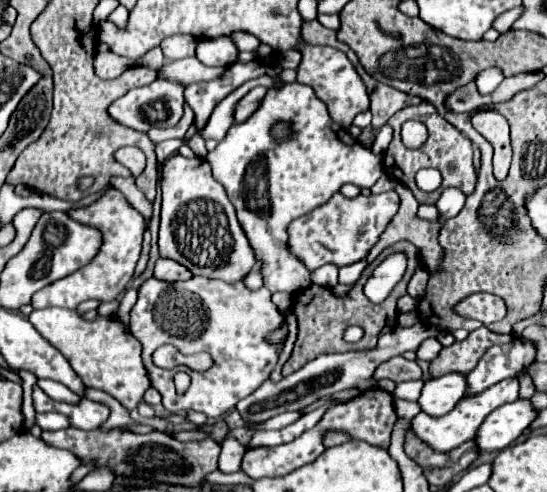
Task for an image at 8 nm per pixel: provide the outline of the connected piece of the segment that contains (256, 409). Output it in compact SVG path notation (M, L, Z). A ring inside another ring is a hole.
M417 322L417 324L409 326L409 328L395 328L395 332L389 332L387 336L381 336L377 346L371 348L371 350L317 356L315 360L311 360L301 370L293 372L291 376L285 376L281 382L271 382L267 378L251 396L247 396L245 400L241 400L237 404L237 410L243 416L243 420L257 424L257 422L265 422L265 420L269 420L269 418L273 418L273 416L277 416L281 412L299 410L303 406L309 406L317 398L335 394L339 390L359 388L361 392L365 392L367 388L375 388L377 386L373 374L375 374L375 368L381 362L387 362L389 358L399 356L399 354L403 354L407 350L417 350L423 340L427 340L429 336L437 336L439 332L441 332L441 328L431 328L431 326L425 326L425 324Z

